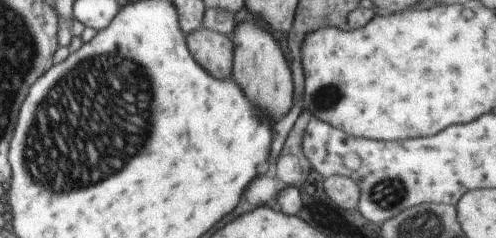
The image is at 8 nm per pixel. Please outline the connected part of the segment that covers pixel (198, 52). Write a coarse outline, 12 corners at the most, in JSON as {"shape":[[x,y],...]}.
{"shape":[[201,27],[185,36],[195,61],[215,79],[231,77],[229,37]]}

